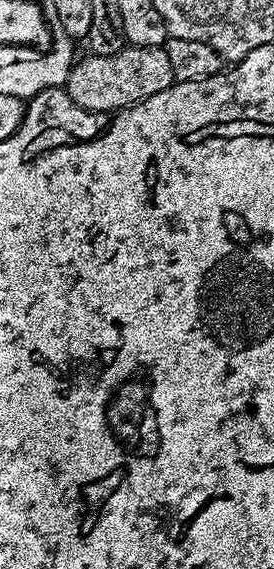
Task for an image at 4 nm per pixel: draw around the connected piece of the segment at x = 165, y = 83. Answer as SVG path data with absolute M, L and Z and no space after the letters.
M125 46L124 50L113 55L89 54L75 64L68 72L66 90L72 101L87 111L99 111L101 113L115 113L125 107L133 107L135 103L146 101L154 97L154 93L162 93L171 87L174 80L170 65L170 57L166 57L163 47L133 47Z

